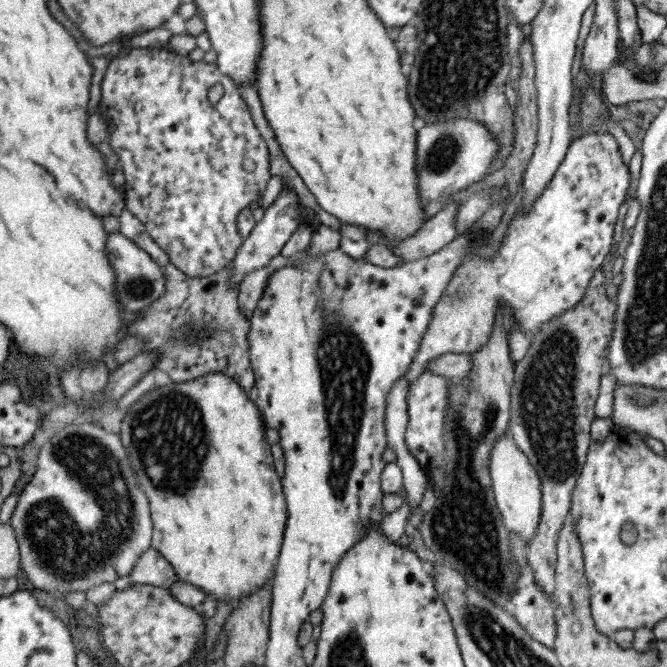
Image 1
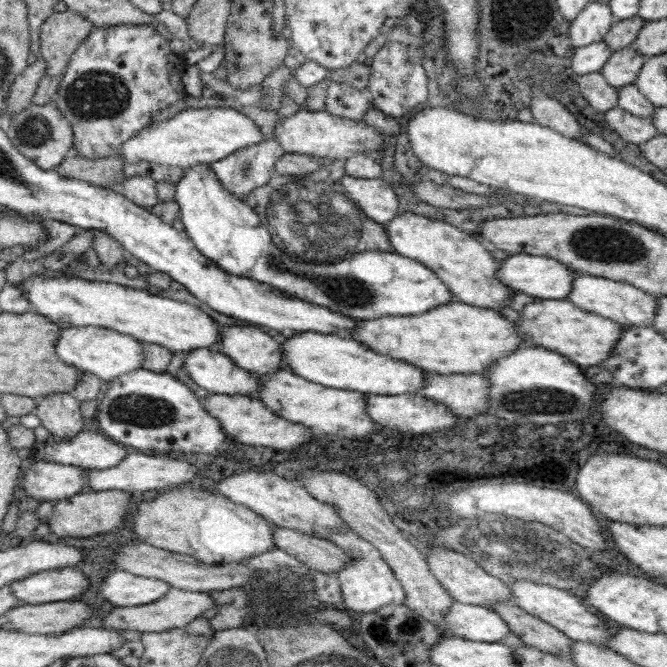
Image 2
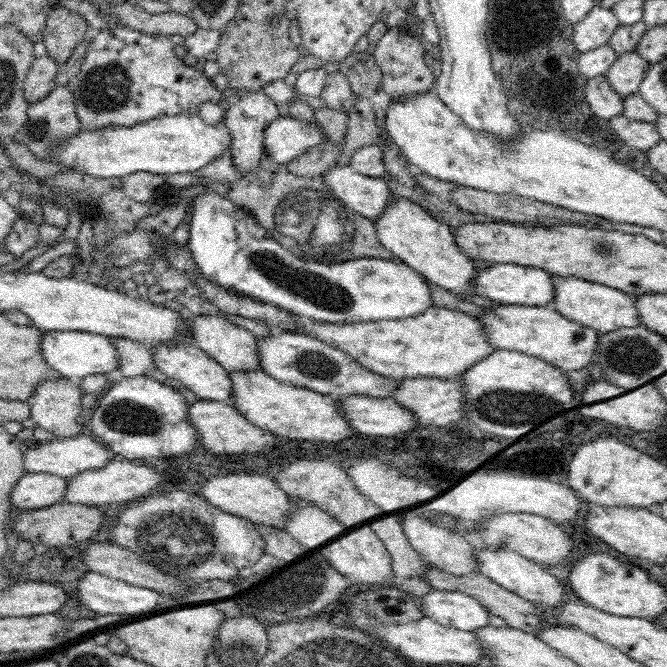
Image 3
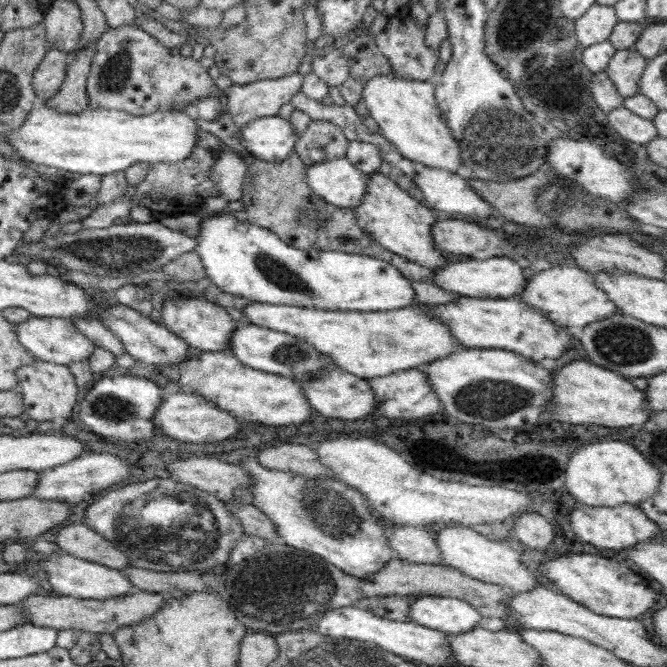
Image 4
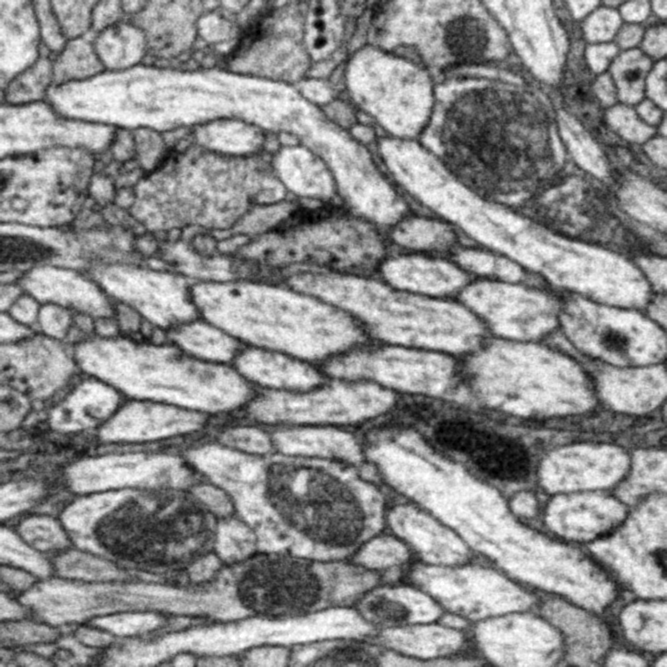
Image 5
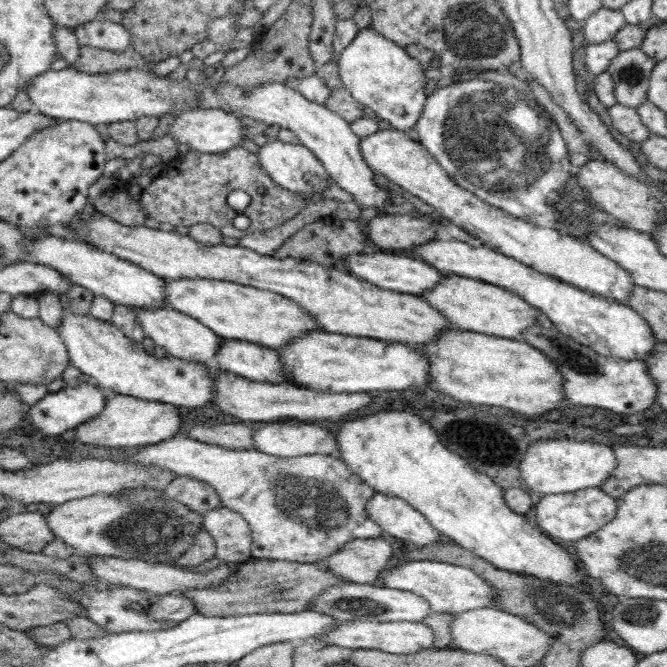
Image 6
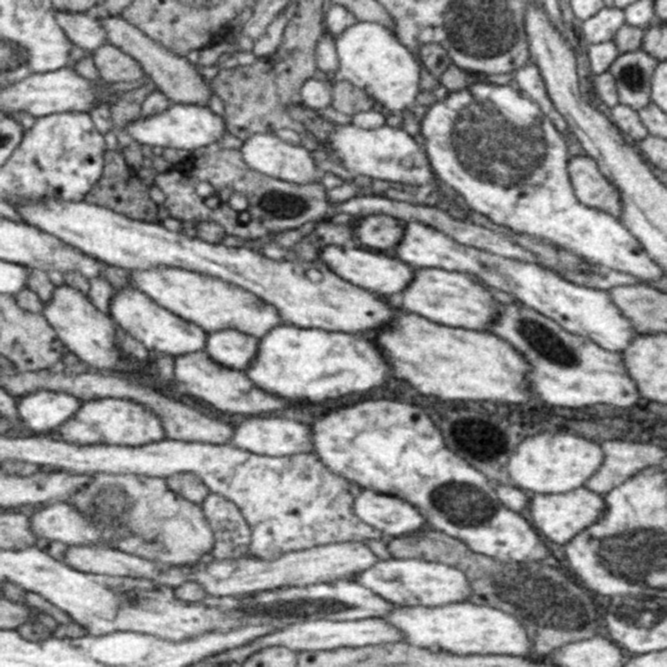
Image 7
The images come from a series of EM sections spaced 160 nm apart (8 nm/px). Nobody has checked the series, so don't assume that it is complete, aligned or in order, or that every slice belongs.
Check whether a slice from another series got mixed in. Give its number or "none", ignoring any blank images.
1

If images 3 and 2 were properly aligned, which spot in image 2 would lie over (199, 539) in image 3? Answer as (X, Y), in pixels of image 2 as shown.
(195, 528)

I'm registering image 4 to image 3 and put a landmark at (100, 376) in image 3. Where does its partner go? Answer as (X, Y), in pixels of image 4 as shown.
(97, 369)

